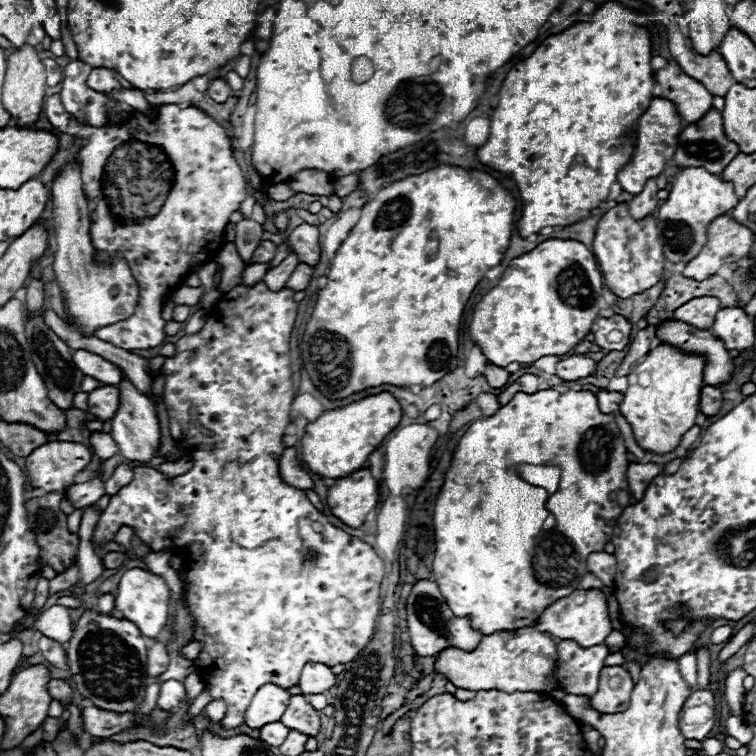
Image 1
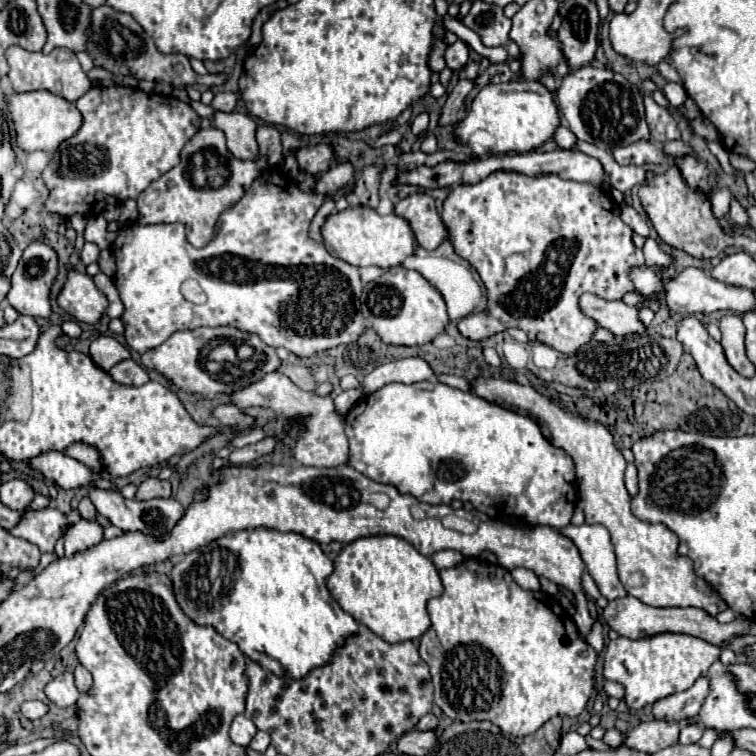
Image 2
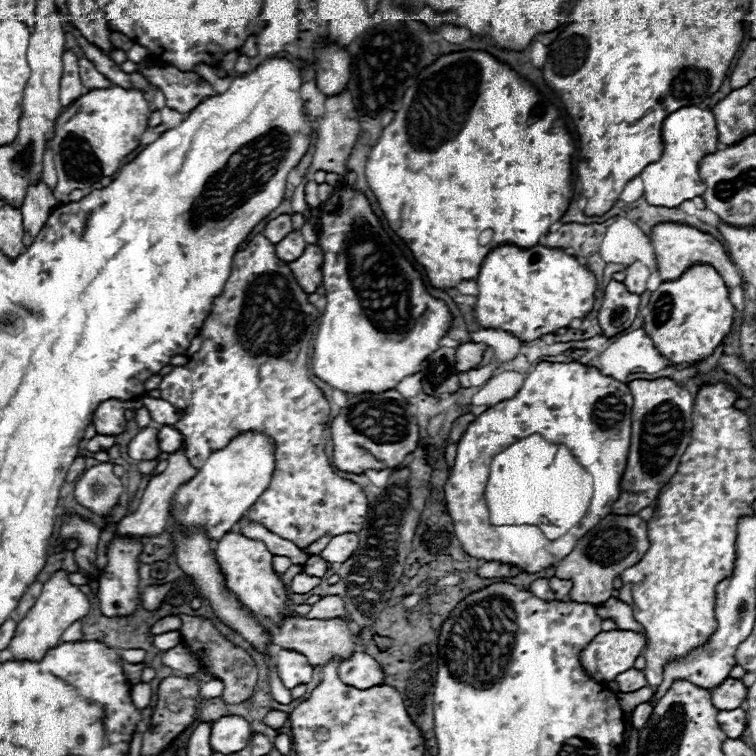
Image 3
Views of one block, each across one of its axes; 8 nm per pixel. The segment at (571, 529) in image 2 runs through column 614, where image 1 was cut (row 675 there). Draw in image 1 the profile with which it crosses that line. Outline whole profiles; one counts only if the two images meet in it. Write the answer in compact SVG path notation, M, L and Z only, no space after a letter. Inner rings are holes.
M560 640L556 676L564 680L566 692L588 694L592 698L594 692L598 690L600 670L608 654L610 654L610 648L606 644L582 648L576 642Z

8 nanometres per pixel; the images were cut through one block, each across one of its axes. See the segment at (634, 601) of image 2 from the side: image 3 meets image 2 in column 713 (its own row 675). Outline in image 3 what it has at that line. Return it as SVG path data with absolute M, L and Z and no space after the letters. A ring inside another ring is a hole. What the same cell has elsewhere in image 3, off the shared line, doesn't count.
M630 668L622 674L618 674L618 678L614 678L614 680L616 680L620 692L634 692L634 690L640 690L646 686L646 678L644 678L642 670L636 670L636 668Z

